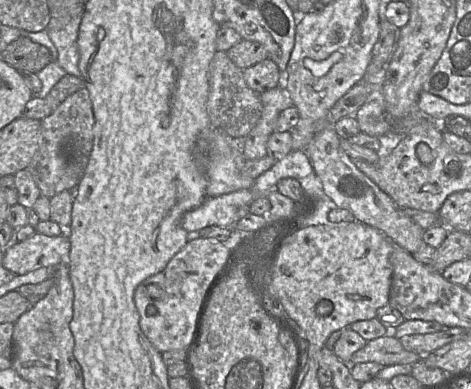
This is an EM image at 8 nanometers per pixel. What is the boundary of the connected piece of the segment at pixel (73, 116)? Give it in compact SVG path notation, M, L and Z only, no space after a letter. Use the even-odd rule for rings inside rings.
M85 86L67 97L52 114L42 120L41 144L26 168L40 189L41 195L52 198L64 190L77 189L84 175L93 148L94 125L95 119L92 100ZM67 143L69 144L69 149L65 151L64 147Z

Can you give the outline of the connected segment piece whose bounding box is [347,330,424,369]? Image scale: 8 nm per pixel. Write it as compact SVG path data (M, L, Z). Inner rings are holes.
M387 330L387 335L367 341L366 345L356 351L350 365L364 362L376 362L382 366L394 364L413 365L424 355L406 350L400 340Z

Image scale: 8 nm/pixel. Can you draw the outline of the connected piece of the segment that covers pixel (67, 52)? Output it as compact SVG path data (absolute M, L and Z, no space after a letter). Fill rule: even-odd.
M59 15L50 18L47 32L57 47L58 64L69 75L80 77L78 35L82 19L79 16Z

